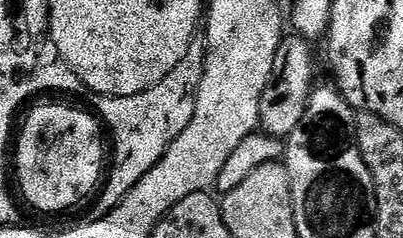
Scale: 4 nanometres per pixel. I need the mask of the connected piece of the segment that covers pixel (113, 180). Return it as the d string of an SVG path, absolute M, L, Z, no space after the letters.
M196 40L188 48L184 60L180 60L180 64L176 64L176 68L168 72L168 76L164 76L164 80L160 80L160 84L156 84L148 92L123 98L97 99L97 113L108 130L110 125L110 130L114 133L114 167L111 170L109 167L108 177L100 193L89 203L91 206L86 210L85 221L95 222L108 216L112 208L120 205L124 195L162 159L164 152L177 140L180 132L188 128L196 112L198 89L205 67L206 43Z

